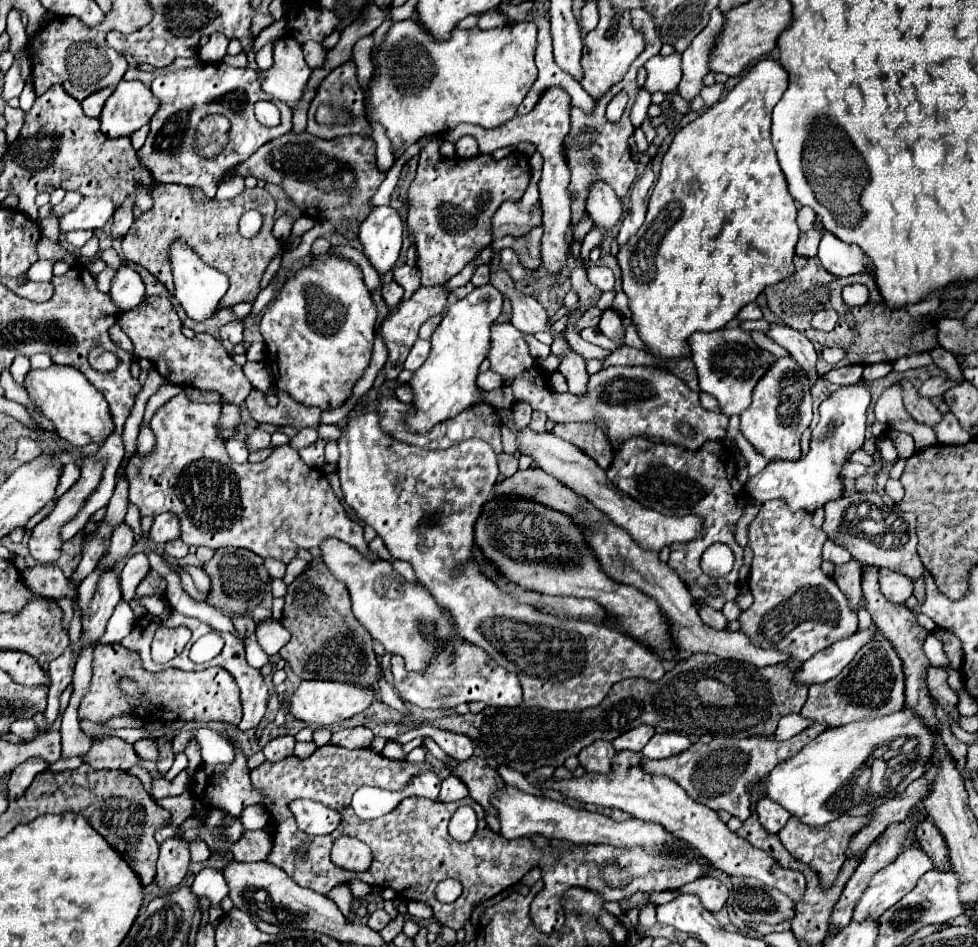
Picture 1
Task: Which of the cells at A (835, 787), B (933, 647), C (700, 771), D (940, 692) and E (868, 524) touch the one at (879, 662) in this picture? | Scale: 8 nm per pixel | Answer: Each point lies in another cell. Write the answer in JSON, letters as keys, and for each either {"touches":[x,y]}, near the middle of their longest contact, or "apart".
{"A":{"touches":[866,718]},"B":"apart","C":{"touches":[821,722]},"D":"apart","E":"apart"}

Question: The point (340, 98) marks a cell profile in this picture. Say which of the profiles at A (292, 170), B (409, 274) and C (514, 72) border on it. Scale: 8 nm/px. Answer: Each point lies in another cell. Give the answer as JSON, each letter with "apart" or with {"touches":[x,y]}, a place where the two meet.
{"A":{"touches":[337,136]},"B":"apart","C":{"touches":[365,116]}}

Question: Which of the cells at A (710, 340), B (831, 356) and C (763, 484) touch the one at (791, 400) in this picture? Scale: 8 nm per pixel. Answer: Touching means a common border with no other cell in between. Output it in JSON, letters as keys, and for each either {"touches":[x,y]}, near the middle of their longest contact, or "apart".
{"A":{"touches":[755,385]},"B":"apart","C":{"touches":[790,461]}}

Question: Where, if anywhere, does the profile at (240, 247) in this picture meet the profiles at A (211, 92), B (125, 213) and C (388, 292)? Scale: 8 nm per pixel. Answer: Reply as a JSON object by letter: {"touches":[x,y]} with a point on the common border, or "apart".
{"A":{"touches":[173,183]},"B":{"touches":[128,230]},"C":"apart"}

